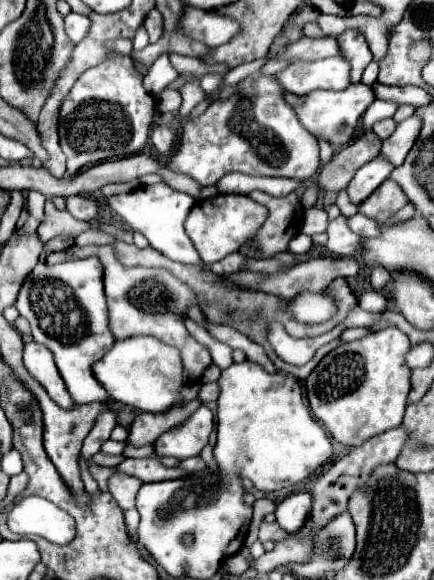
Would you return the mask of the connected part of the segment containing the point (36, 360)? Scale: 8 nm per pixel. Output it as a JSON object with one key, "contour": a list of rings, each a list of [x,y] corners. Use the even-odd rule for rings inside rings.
{"contour":[[[28,342],[24,346],[24,366],[32,374],[32,378],[44,386],[44,390],[50,394],[50,398],[58,406],[62,406],[66,410],[74,408],[74,400],[70,398],[70,394],[62,382],[62,376],[54,364],[54,358],[46,346],[42,346],[38,342]]]}

